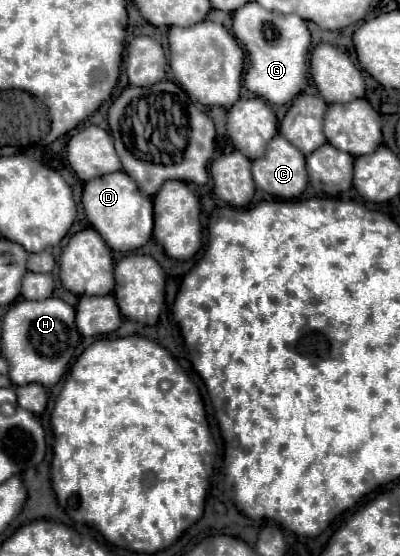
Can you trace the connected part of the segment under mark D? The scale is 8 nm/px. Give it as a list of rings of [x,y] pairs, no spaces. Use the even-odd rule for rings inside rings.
[[[109,173],[105,177],[97,177],[87,181],[83,187],[83,207],[89,223],[101,233],[105,243],[113,251],[135,251],[143,247],[151,239],[153,231],[153,203],[151,197],[137,189],[137,183],[125,173]]]

